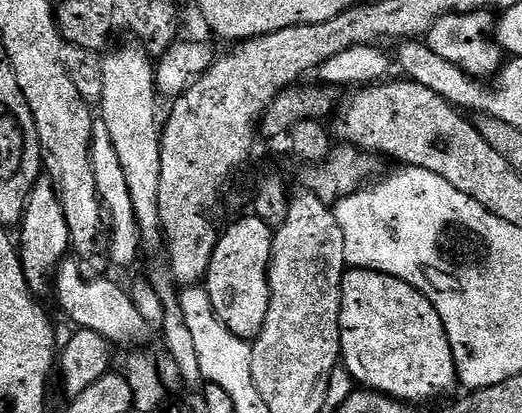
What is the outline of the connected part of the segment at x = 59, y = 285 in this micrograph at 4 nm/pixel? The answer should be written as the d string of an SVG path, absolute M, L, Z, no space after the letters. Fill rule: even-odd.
M72 259L63 260L54 276L54 294L61 309L77 328L98 332L112 345L124 345L144 338L150 331L135 305L131 294L108 279L86 279L81 269Z

